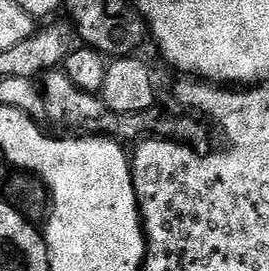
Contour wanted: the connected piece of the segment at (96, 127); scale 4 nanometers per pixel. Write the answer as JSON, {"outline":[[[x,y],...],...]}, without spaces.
{"outline":[[[62,70],[46,73],[42,80],[42,93],[46,107],[45,115],[49,119],[78,128],[74,130],[81,130],[89,135],[106,135],[122,144],[127,143],[128,139],[138,142],[147,136],[153,136],[186,143],[194,148],[204,147],[202,145],[208,140],[209,127],[199,117],[184,112],[158,114],[158,110],[154,108],[143,113],[120,114],[112,111],[97,93],[80,90]]]}

